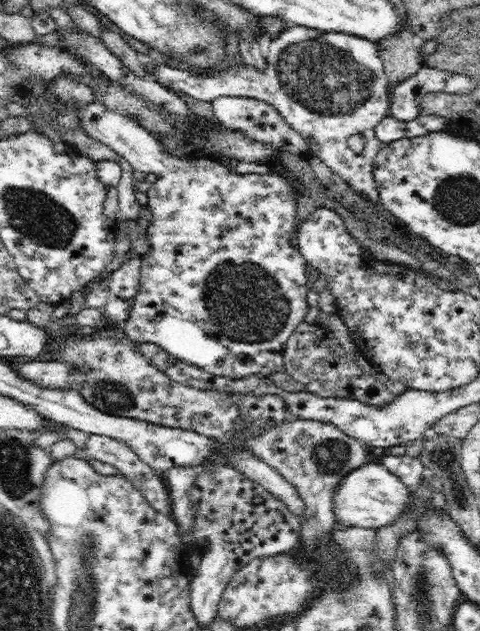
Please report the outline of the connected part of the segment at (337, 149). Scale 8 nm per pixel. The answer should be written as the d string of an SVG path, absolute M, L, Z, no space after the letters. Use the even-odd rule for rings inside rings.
M293 25L290 27L285 27L277 37L273 38L266 44L265 60L266 66L262 72L259 70L255 70L253 66L242 64L237 66L229 66L226 69L221 71L215 69L212 72L198 72L194 73L191 70L181 70L181 68L177 68L175 66L168 66L161 63L154 69L154 75L147 73L148 77L155 79L159 82L163 87L169 89L176 89L177 91L182 91L185 95L189 95L189 97L194 97L195 99L199 99L199 101L212 101L217 99L218 97L223 96L233 96L233 97L248 97L255 98L264 102L271 104L276 110L277 113L281 114L283 120L291 126L295 131L299 132L299 135L309 144L309 155L317 155L325 165L329 166L331 171L338 173L351 189L354 189L357 194L361 195L369 204L373 205L374 208L379 208L379 188L377 188L377 184L375 184L375 178L373 178L373 159L377 157L377 153L383 149L383 142L379 141L379 138L375 135L375 128L378 126L378 123L387 115L389 115L390 109L390 85L385 75L384 63L383 60L379 57L379 50L377 50L377 44L373 41L369 41L364 37L357 37L351 33L343 33L343 32L329 32L329 31L320 31L315 28L310 28L305 25Z

